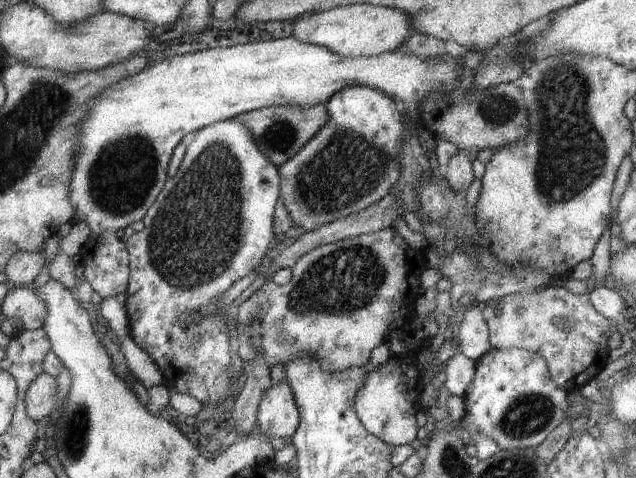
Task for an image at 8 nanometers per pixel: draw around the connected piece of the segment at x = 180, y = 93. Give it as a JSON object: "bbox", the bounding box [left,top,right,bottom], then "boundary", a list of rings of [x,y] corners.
{"bbox":[69,35,469,300],"boundary":[[[293,35],[287,38],[259,41],[254,43],[246,43],[242,45],[235,45],[232,47],[214,48],[198,51],[194,53],[187,53],[185,55],[176,55],[174,58],[166,58],[165,60],[154,60],[151,66],[147,66],[145,70],[141,70],[135,74],[135,76],[129,76],[105,90],[99,92],[99,96],[93,100],[91,104],[91,110],[87,112],[87,118],[81,122],[81,128],[79,128],[79,138],[77,138],[77,156],[73,156],[73,176],[71,176],[71,184],[69,185],[69,200],[73,204],[73,210],[75,210],[76,222],[85,222],[91,230],[91,238],[93,238],[93,252],[89,252],[89,264],[85,264],[84,276],[85,280],[92,286],[94,292],[97,292],[101,296],[101,300],[105,298],[113,298],[118,294],[124,294],[126,292],[126,285],[128,284],[129,274],[131,269],[129,268],[129,255],[127,252],[126,243],[119,240],[115,235],[115,232],[119,228],[128,229],[133,222],[137,220],[143,220],[145,213],[151,205],[155,202],[157,195],[161,192],[167,178],[167,168],[169,166],[170,158],[175,150],[175,147],[181,142],[181,139],[185,134],[193,132],[193,130],[199,130],[199,128],[212,125],[219,121],[227,121],[228,119],[234,120],[239,114],[248,113],[257,109],[270,107],[270,106],[315,106],[315,104],[327,104],[337,92],[341,92],[344,88],[349,86],[369,86],[373,90],[379,90],[392,98],[393,100],[400,100],[401,104],[405,104],[405,110],[407,114],[411,116],[411,120],[414,123],[419,122],[419,108],[421,108],[421,102],[425,100],[425,96],[429,96],[429,92],[453,92],[459,88],[459,80],[461,76],[465,76],[465,71],[469,69],[465,60],[466,53],[463,56],[447,56],[447,58],[441,58],[441,60],[421,60],[409,52],[399,52],[399,50],[384,52],[383,54],[375,56],[363,56],[359,58],[343,59],[333,52],[329,52],[327,48],[317,46],[317,44],[305,44],[304,41],[297,40]]]}

